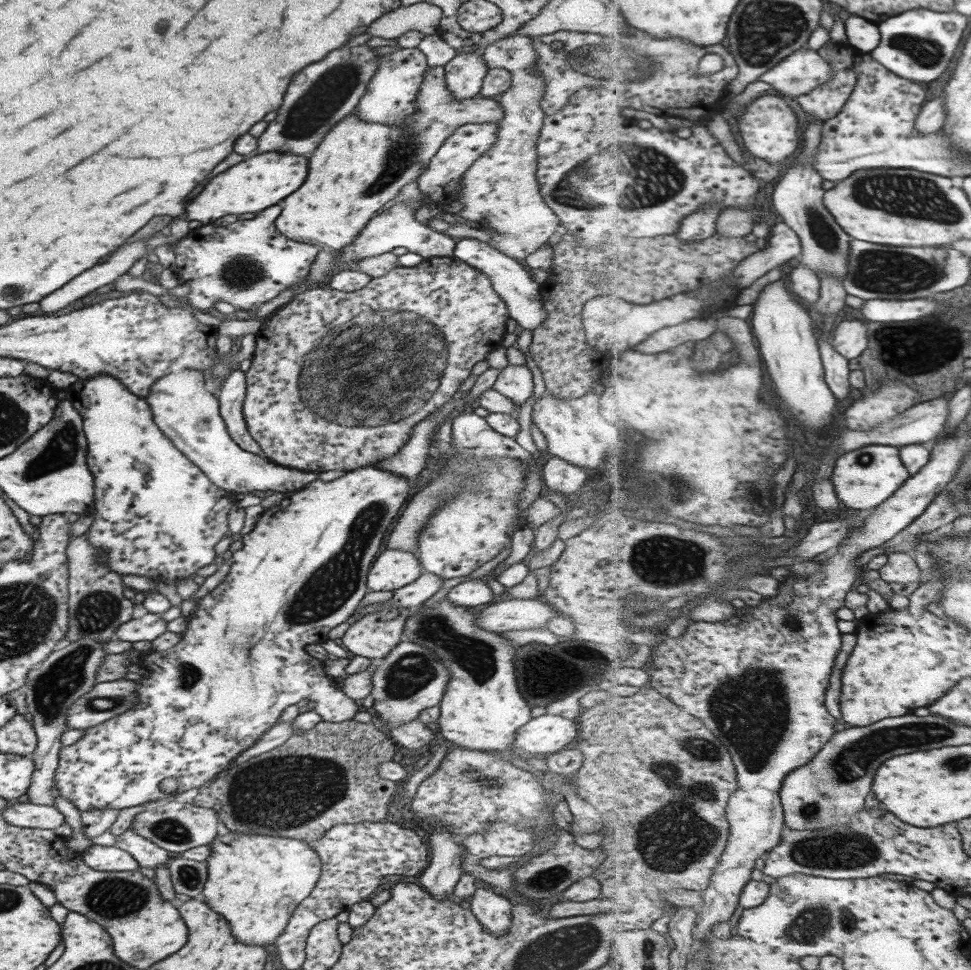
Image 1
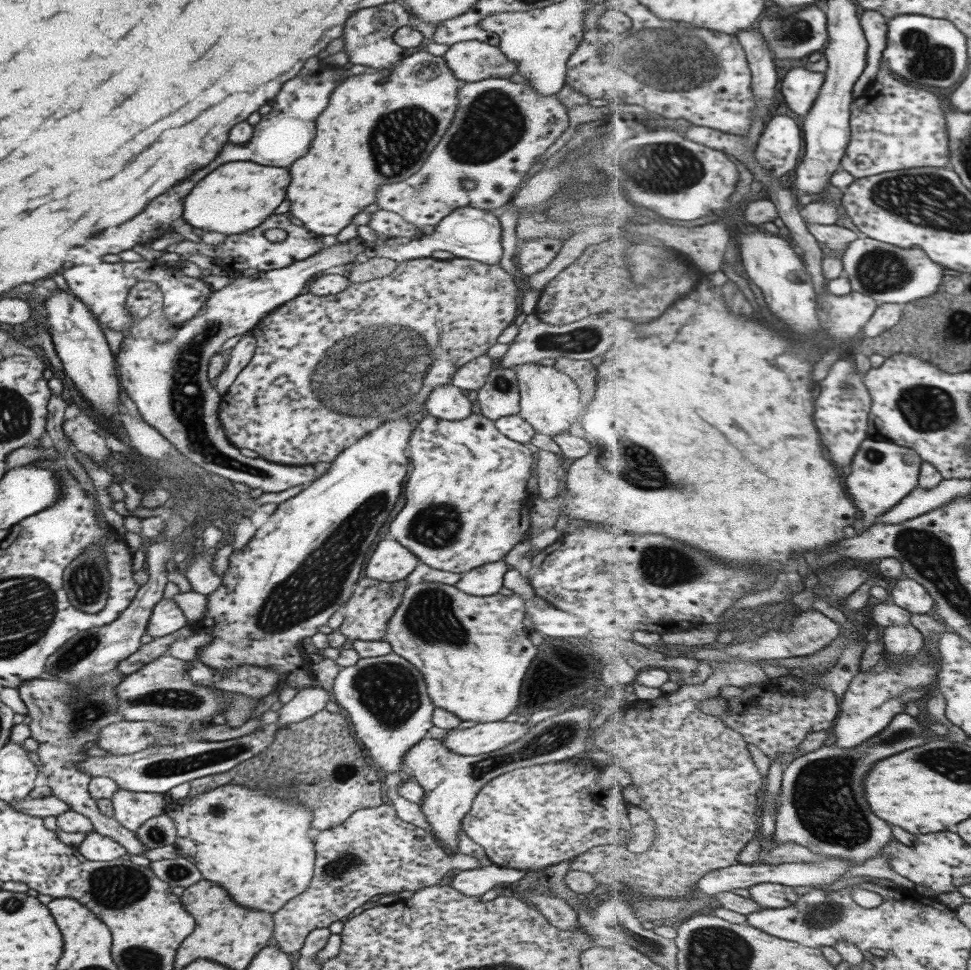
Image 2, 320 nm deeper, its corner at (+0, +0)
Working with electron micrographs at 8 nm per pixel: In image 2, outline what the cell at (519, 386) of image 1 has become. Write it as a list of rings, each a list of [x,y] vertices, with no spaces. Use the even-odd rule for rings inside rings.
[[[512,368],[491,369],[481,388],[476,390],[476,404],[485,418],[517,415],[519,393],[515,373]]]

